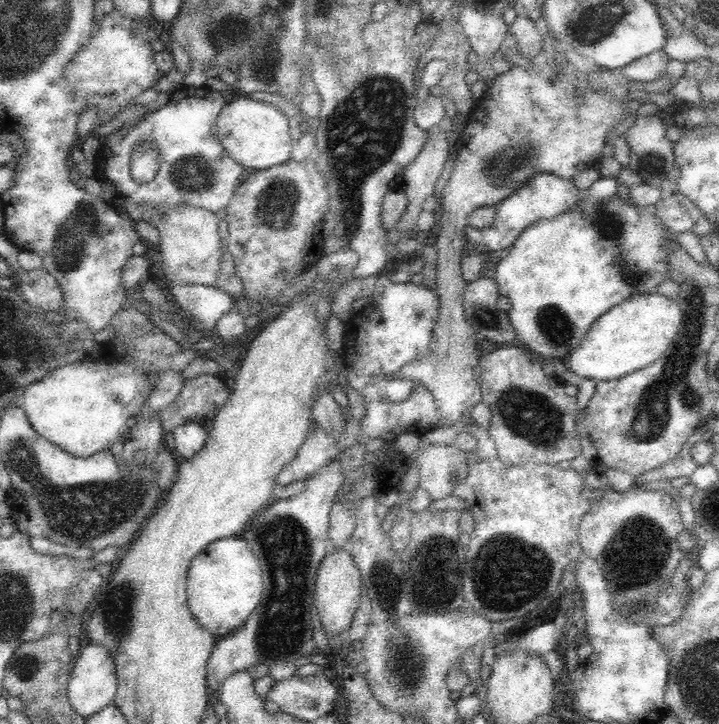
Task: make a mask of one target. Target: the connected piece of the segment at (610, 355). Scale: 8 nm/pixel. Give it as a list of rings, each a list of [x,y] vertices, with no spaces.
[[[657,292],[633,294],[602,314],[588,329],[580,346],[565,357],[570,371],[595,381],[618,380],[642,370],[657,360],[670,346],[681,323],[678,301]]]

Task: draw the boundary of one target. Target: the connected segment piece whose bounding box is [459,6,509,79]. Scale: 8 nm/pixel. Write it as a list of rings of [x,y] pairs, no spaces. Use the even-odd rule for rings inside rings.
[[[469,6],[461,7],[460,24],[471,44],[471,50],[478,55],[477,72],[484,78],[492,78],[492,57],[499,50],[504,37],[509,32],[509,26],[503,21],[502,15],[484,14]]]

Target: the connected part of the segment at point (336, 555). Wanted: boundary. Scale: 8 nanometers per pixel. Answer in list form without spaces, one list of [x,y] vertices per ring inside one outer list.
[[[332,550],[328,556],[324,557],[316,574],[313,605],[320,615],[320,622],[325,633],[340,636],[347,634],[354,623],[363,593],[362,575],[348,551]]]

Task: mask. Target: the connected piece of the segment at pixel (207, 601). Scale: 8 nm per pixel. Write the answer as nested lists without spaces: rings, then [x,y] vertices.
[[[242,538],[217,540],[214,546],[208,546],[200,554],[196,554],[187,573],[186,595],[190,613],[194,621],[214,638],[224,638],[231,633],[236,633],[260,605],[264,592],[261,566],[256,555],[252,554],[250,547]]]

